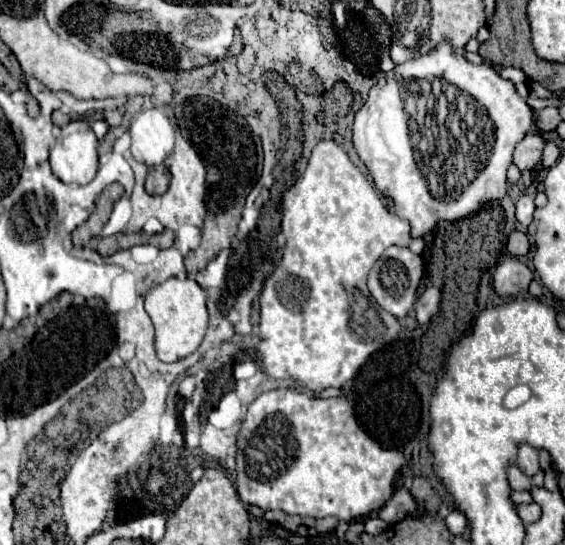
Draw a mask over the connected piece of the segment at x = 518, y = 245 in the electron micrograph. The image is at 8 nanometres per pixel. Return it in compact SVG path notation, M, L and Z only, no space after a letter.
M513 231L513 233L509 235L507 249L509 249L509 253L511 253L511 255L521 257L521 255L527 255L527 253L529 253L531 243L529 243L529 239L527 239L527 235L525 235L525 233L521 233L521 231Z

